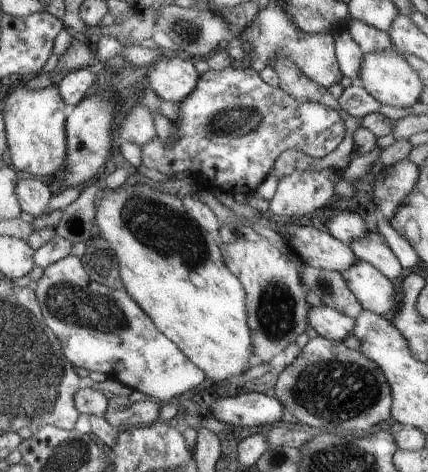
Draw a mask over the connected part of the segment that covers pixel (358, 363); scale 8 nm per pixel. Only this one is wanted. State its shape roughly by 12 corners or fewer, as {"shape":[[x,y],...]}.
{"shape":[[310,334],[280,373],[301,424],[349,435],[392,419],[362,352]]}

